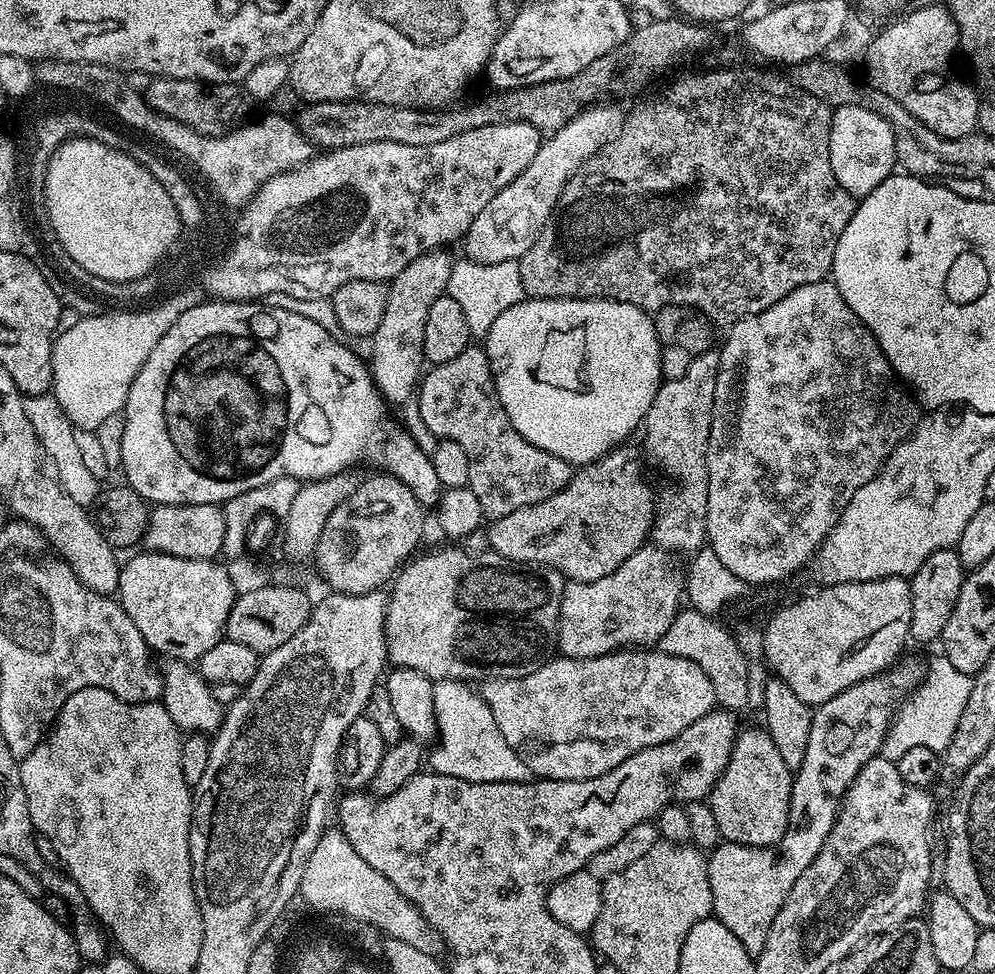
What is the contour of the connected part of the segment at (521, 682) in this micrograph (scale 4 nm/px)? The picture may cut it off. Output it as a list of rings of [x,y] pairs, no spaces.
[[[617,650],[608,652],[605,656],[595,656],[589,660],[574,660],[571,656],[561,655],[560,660],[549,658],[544,665],[522,678],[502,678],[490,680],[479,685],[478,691],[482,699],[490,706],[490,714],[494,714],[494,722],[498,722],[498,730],[502,730],[502,738],[510,742],[510,746],[526,762],[529,773],[533,777],[545,780],[585,780],[586,778],[598,778],[598,774],[606,774],[606,770],[614,770],[630,754],[638,750],[646,750],[650,746],[658,746],[662,742],[670,742],[686,730],[686,726],[694,726],[698,718],[702,718],[707,712],[717,707],[714,686],[702,667],[691,661],[690,658],[676,657],[674,654],[664,653],[659,650]]]

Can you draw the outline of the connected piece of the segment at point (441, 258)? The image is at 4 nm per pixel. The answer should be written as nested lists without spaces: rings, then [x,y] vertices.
[[[447,251],[422,253],[387,285],[386,311],[382,314],[378,330],[370,338],[370,371],[376,388],[389,405],[400,404],[411,396],[413,399],[417,391],[426,364],[422,346],[422,334],[426,334],[426,317],[430,314],[430,306],[434,306],[434,302],[447,293],[454,263],[453,257],[448,257],[444,252]]]

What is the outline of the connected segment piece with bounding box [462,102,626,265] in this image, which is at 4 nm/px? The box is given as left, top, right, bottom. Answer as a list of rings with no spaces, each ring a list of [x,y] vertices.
[[[597,102],[593,104],[570,122],[566,122],[566,126],[562,126],[562,130],[551,133],[541,143],[538,154],[534,154],[534,162],[530,162],[530,166],[526,166],[526,170],[522,170],[522,174],[518,174],[518,178],[514,178],[514,182],[510,182],[510,186],[498,190],[498,194],[494,194],[494,198],[490,198],[490,202],[486,202],[482,214],[478,214],[478,218],[474,218],[474,222],[470,222],[470,230],[462,237],[463,255],[467,259],[477,260],[480,265],[510,262],[511,260],[518,262],[522,258],[522,254],[526,254],[526,250],[530,250],[530,246],[534,246],[534,242],[542,235],[546,225],[551,221],[560,195],[564,192],[565,184],[568,183],[571,176],[584,167],[585,161],[591,158],[595,152],[599,152],[619,132],[620,125],[624,123],[625,109],[615,108],[612,104],[615,103]]]

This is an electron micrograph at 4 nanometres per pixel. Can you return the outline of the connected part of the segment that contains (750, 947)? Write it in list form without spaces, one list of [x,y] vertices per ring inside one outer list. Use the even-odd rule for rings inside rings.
[[[904,664],[893,667],[891,670],[885,670],[879,676],[871,676],[862,682],[858,682],[854,686],[850,686],[846,690],[842,690],[842,694],[838,694],[834,698],[830,698],[830,702],[819,705],[813,711],[812,725],[810,726],[810,742],[806,742],[806,758],[802,758],[802,766],[795,769],[792,777],[792,801],[790,802],[790,818],[788,819],[788,829],[786,834],[777,844],[773,844],[770,848],[755,848],[754,846],[746,846],[745,844],[729,844],[727,842],[720,843],[714,849],[711,849],[710,855],[707,857],[708,877],[710,878],[710,894],[712,895],[712,911],[715,919],[722,922],[722,926],[726,926],[726,930],[730,930],[730,934],[734,934],[734,938],[738,938],[738,942],[742,942],[742,946],[746,946],[746,950],[757,957],[762,954],[762,946],[766,946],[766,934],[770,934],[770,922],[774,922],[774,914],[778,914],[778,910],[782,910],[782,902],[786,902],[786,898],[790,894],[790,890],[794,890],[794,882],[798,882],[798,878],[802,878],[802,874],[806,870],[806,866],[810,866],[810,862],[814,862],[814,858],[818,854],[818,850],[822,850],[822,846],[826,842],[826,838],[830,834],[830,830],[834,826],[836,816],[840,813],[840,801],[844,799],[846,790],[854,782],[854,778],[858,774],[858,770],[862,770],[862,766],[866,766],[866,762],[870,762],[883,749],[884,739],[888,733],[888,726],[892,722],[893,715],[898,705],[905,699],[906,692],[904,688],[910,690],[915,689],[922,679],[922,668],[916,664]]]

